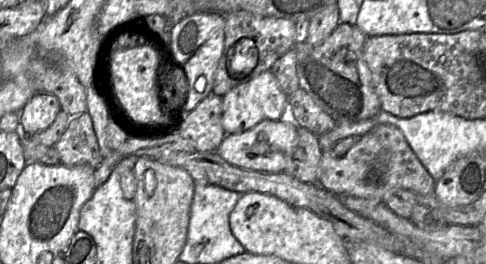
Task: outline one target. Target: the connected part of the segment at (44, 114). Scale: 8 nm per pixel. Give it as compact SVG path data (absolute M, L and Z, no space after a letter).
M36 93L19 112L20 131L23 136L33 136L49 128L61 106L58 99L48 93Z

